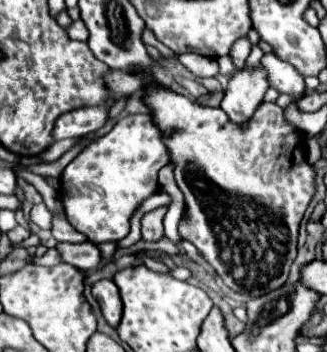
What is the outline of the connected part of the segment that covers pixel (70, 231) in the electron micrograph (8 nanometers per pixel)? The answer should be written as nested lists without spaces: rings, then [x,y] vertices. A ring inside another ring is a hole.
[[[57,217],[53,219],[53,229],[51,229],[53,237],[57,241],[71,241],[71,243],[81,243],[81,241],[87,241],[87,237],[79,231],[75,231],[69,221],[65,217]]]

